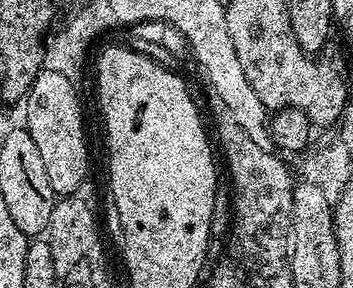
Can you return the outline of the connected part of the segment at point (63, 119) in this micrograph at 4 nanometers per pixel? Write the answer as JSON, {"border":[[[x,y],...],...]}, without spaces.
{"border":[[[54,68],[42,69],[37,79],[31,84],[29,93],[23,99],[25,106],[24,129],[29,131],[31,140],[35,140],[35,148],[39,148],[39,156],[43,159],[43,168],[47,171],[47,180],[51,180],[54,195],[73,196],[85,182],[89,174],[89,146],[85,143],[85,118],[81,115],[81,98],[77,95],[78,83]]]}

